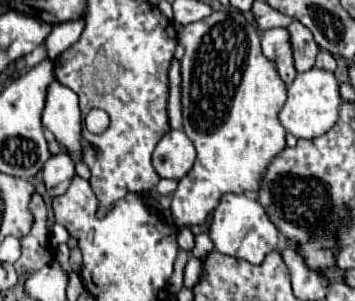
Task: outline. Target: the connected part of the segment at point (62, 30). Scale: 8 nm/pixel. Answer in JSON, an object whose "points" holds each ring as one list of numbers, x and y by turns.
{"points":[[70,21,53,26,50,35,45,40,47,57,55,61,65,49,69,49,83,33,83,21]]}

